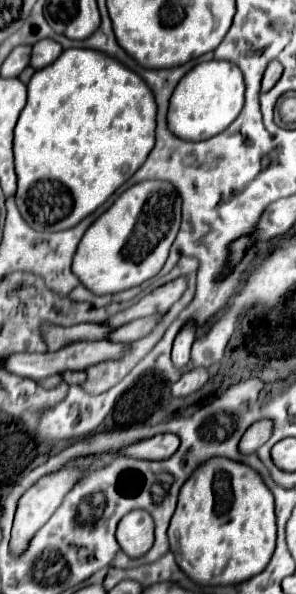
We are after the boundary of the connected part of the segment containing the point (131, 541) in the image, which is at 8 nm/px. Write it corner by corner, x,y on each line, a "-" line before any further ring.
130,511
118,523
116,539
122,551
130,557
144,555
154,543
154,521
146,511

